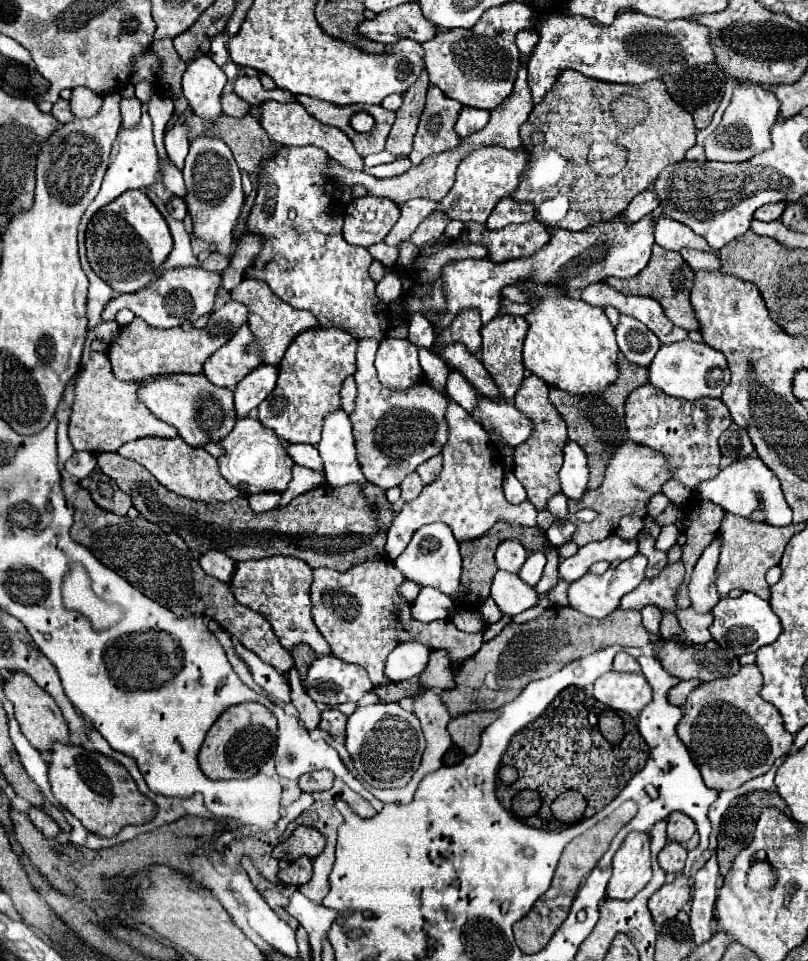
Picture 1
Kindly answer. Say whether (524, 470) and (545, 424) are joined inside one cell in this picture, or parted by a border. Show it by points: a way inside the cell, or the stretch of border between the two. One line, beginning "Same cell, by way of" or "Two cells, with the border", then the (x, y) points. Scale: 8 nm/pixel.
Same cell, by way of (541, 449)

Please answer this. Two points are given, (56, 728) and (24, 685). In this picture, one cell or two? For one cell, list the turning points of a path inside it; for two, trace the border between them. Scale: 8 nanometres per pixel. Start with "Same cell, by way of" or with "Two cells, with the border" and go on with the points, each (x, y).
Same cell, by way of (38, 705)

